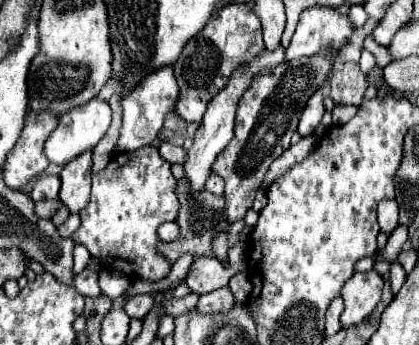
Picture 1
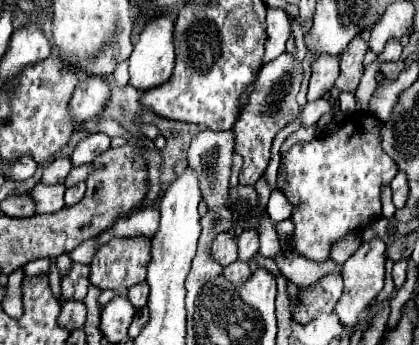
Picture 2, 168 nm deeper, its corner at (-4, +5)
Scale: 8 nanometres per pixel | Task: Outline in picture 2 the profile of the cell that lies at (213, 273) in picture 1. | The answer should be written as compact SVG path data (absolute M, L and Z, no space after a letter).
M230 232L218 234L212 244L212 254L216 254L216 260L220 260L222 266L230 264L232 260L238 258L238 238L232 236Z

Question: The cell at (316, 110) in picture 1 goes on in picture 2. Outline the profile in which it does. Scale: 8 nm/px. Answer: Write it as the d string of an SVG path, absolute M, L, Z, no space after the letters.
M320 54L312 62L312 76L310 76L310 88L308 88L308 100L318 100L326 92L332 90L338 74L340 74L340 56Z

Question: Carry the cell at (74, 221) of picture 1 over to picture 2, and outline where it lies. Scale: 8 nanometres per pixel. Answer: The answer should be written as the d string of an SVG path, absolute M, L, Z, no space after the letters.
M37 183L30 193L36 202L38 214L52 214L64 208L64 184L54 184L54 186Z

